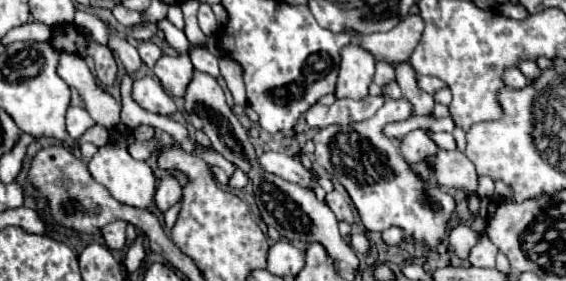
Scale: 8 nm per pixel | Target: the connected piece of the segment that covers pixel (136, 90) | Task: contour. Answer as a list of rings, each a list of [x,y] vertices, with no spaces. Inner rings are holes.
[[[150,76],[134,80],[132,98],[134,98],[134,102],[138,102],[148,112],[170,116],[176,110],[172,98],[166,92],[162,92],[162,84]]]

